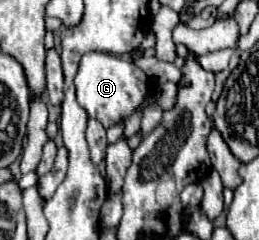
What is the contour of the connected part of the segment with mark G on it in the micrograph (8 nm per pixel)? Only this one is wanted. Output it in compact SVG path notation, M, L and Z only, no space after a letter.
M89 51L81 57L75 87L79 105L107 129L129 117L143 97L151 93L151 79L133 61L123 61L121 57L101 51Z

